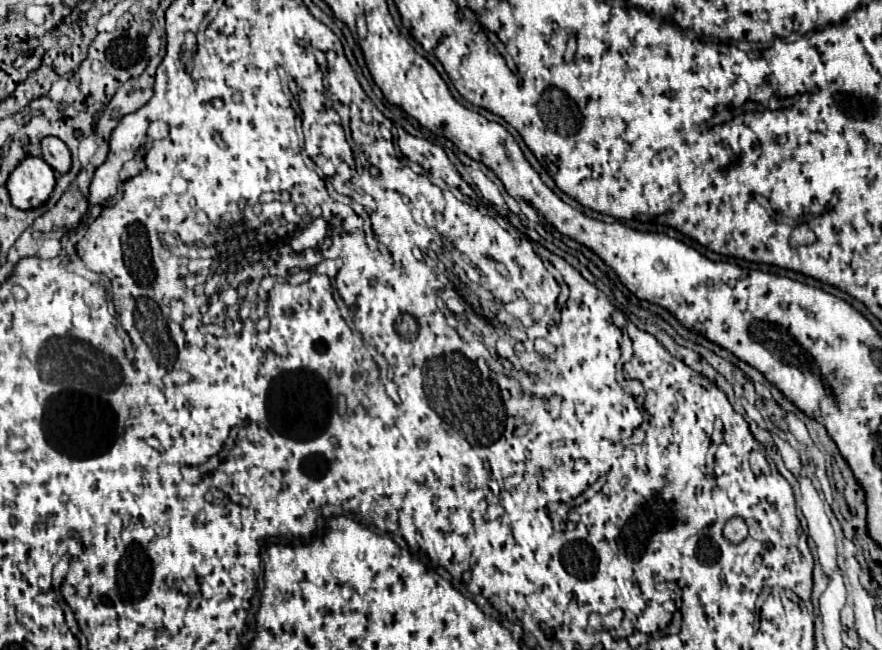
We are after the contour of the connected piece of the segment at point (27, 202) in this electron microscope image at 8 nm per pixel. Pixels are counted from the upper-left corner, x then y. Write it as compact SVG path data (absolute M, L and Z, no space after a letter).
M38 156L24 158L6 182L12 204L20 210L34 210L42 206L52 196L54 186L54 170Z

